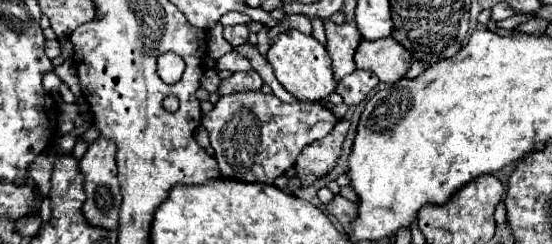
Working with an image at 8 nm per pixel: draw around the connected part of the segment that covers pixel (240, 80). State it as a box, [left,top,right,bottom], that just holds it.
[218,70,264,94]

